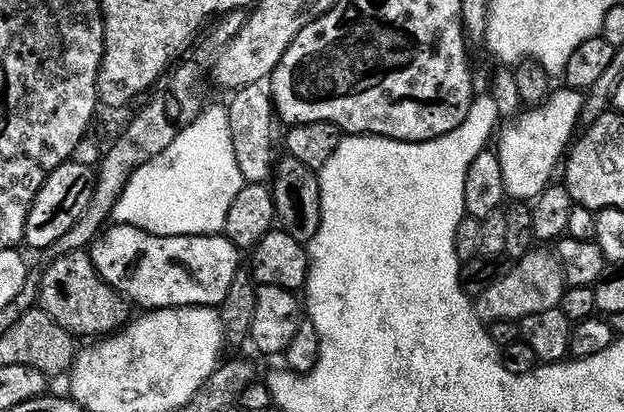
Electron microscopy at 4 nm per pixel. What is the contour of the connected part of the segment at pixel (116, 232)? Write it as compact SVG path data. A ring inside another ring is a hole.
M112 224L107 227L99 235L90 246L90 253L92 255L92 263L96 265L96 271L100 273L100 278L116 290L125 300L127 300L133 307L141 306L140 310L147 312L160 309L178 309L183 306L208 306L220 308L227 299L227 294L234 290L236 285L236 273L240 270L240 258L242 258L241 251L236 249L236 245L231 242L227 236L219 234L203 234L202 236L170 236L163 238L157 234L147 234L144 230L139 230L133 226L122 226L119 224Z

